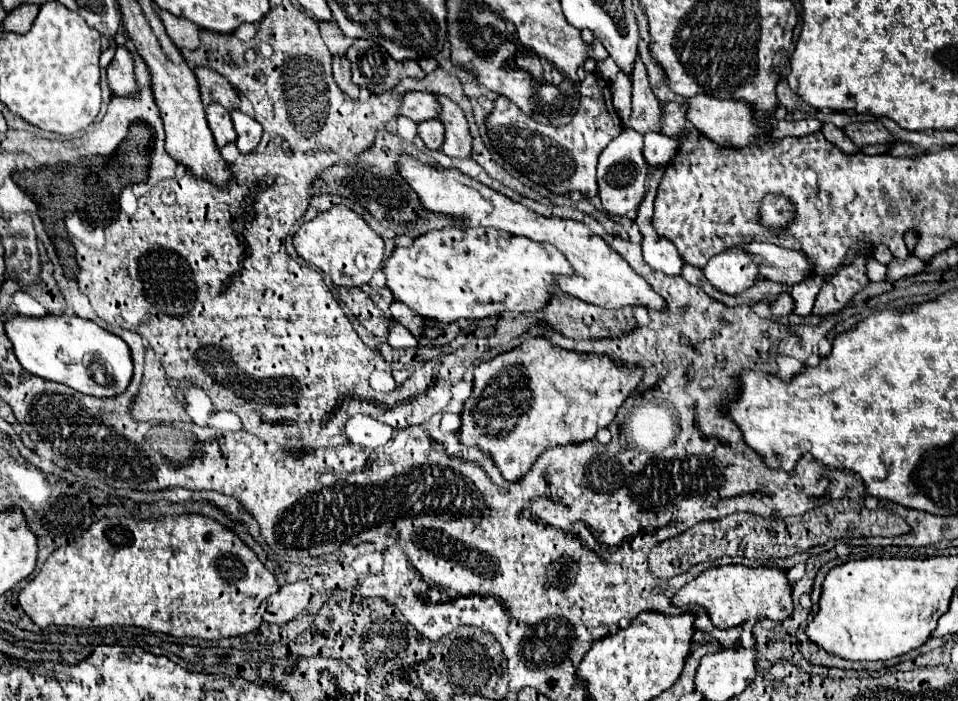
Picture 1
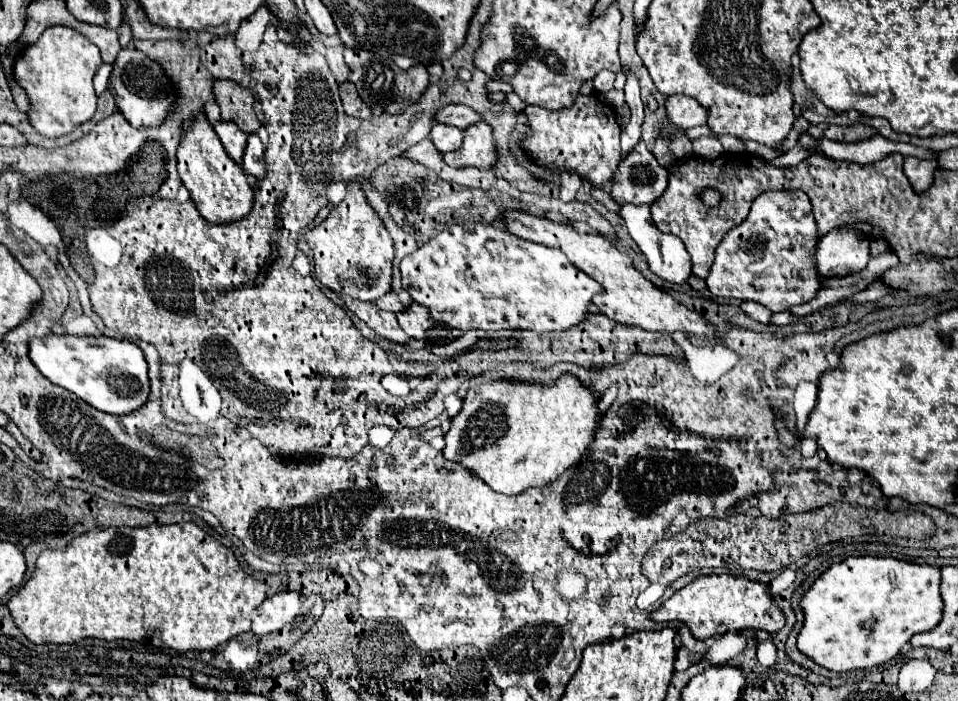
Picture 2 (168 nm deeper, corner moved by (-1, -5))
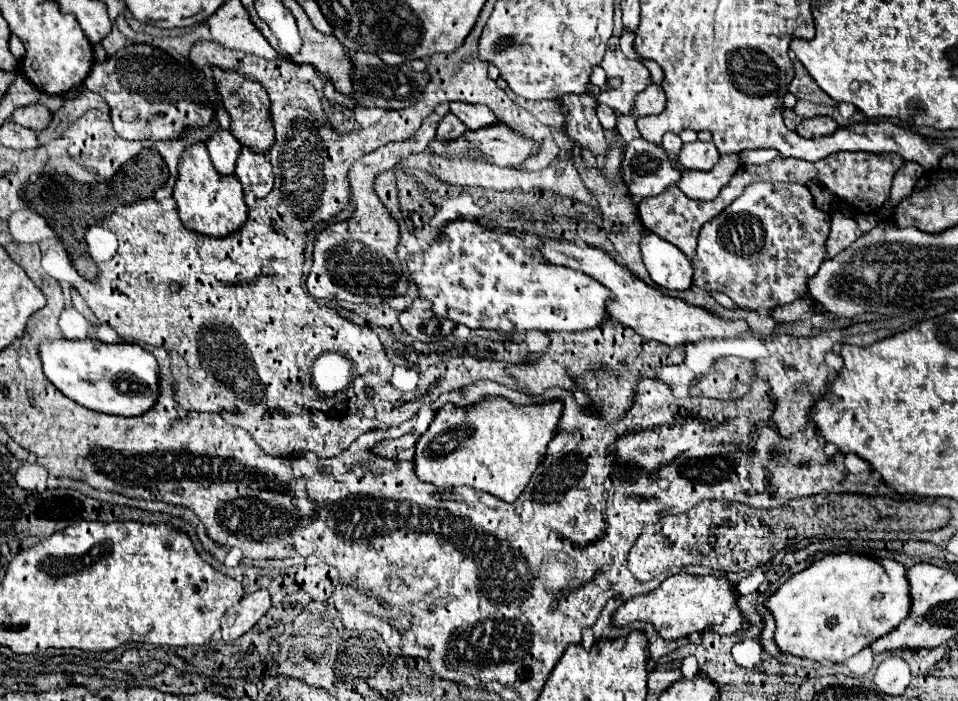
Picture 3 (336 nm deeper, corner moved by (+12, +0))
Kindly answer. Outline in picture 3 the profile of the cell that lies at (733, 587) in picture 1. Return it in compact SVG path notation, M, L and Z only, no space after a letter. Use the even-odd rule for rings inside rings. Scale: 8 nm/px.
M680 572L668 576L650 594L626 600L614 612L610 626L624 628L632 622L650 622L664 640L678 640L692 632L706 632L706 630L714 630L718 634L734 634L748 626L746 620L742 618L742 612L736 606L736 600L738 594L728 580L714 576L690 576Z

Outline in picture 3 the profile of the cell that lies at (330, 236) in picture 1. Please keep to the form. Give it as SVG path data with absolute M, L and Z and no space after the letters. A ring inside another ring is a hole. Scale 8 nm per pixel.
M430 114L422 126L420 132L414 134L414 138L406 142L394 142L378 148L376 152L360 158L354 162L350 170L350 188L352 198L356 202L356 214L354 218L346 222L336 222L324 228L314 246L314 266L306 280L308 292L318 300L348 300L348 302L366 302L366 304L382 304L388 298L404 296L410 284L410 274L402 268L396 246L400 240L400 228L398 222L392 218L388 208L380 202L380 198L374 192L374 178L380 172L386 172L388 168L394 168L400 160L404 160L410 152L422 152L426 150L428 142L434 140L436 128L444 114Z

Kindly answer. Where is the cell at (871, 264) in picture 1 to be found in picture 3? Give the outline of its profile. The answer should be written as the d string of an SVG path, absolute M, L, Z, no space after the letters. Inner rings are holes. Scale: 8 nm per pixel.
M840 212L832 214L832 230L830 230L830 238L826 240L828 256L836 256L844 248L848 248L854 240L860 238L860 234L862 232L860 232L860 228L858 228L854 218L844 216Z

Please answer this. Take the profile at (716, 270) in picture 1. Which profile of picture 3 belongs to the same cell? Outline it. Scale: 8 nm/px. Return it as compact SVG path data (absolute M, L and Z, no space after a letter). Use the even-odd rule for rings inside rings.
M754 182L744 188L730 206L706 222L698 234L696 256L692 258L694 286L706 292L724 292L736 306L746 310L770 310L804 298L808 280L826 258L826 238L830 234L830 214L820 210L808 186L798 182Z

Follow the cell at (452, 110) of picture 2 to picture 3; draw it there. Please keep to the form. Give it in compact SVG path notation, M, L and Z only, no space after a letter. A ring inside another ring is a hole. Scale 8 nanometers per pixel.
M452 102L450 112L454 112L470 130L478 130L478 128L486 128L486 126L494 126L502 122L494 118L494 112L490 112L490 108L486 108L484 104Z

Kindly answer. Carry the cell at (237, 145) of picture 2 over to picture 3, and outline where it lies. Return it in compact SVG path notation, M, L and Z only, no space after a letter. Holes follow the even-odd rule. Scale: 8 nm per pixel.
M226 130L214 132L206 144L210 160L220 174L234 174L234 164L242 152L242 144Z

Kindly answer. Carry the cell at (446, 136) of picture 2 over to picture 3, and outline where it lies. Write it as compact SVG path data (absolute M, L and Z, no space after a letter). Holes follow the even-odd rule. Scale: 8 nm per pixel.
M448 112L448 114L442 118L442 122L440 122L438 130L436 130L436 136L438 136L438 140L446 142L446 140L454 140L454 138L462 136L466 130L468 130L468 128L462 124L462 120L458 120L458 116L454 116L454 114Z

